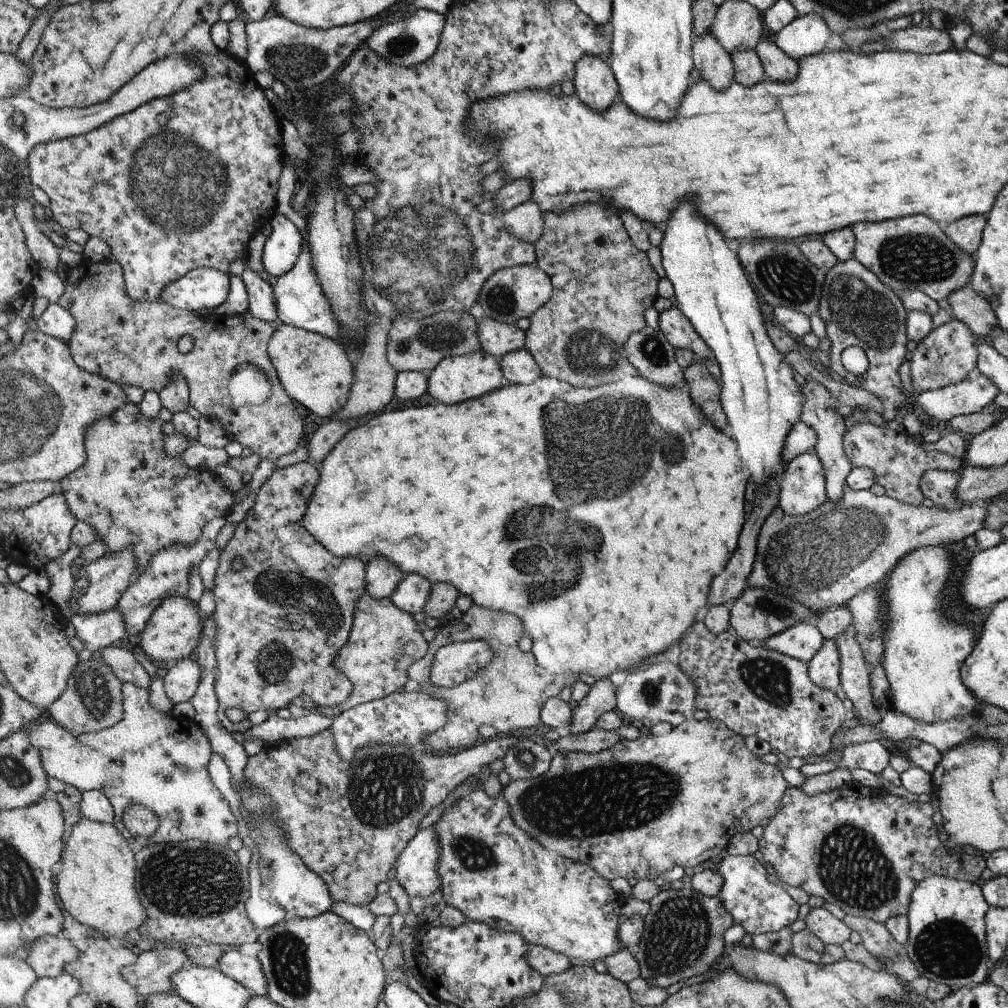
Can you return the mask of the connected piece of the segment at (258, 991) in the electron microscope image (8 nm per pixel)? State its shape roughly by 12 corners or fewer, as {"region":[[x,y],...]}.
{"region":[[230,950],[219,958],[225,975],[252,994],[267,994],[257,957]]}

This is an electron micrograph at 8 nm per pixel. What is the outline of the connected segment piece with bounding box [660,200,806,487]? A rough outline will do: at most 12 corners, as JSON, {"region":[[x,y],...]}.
{"region":[[664,230],[677,308],[715,351],[755,487],[786,473],[806,399],[724,236]]}

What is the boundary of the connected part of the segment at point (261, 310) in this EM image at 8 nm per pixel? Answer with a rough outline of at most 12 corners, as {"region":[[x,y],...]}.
{"region":[[249,270],[241,279],[248,312],[267,323],[278,320],[273,286]]}

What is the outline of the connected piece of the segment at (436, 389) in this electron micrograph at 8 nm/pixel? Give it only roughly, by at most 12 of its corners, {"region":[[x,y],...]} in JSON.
{"region":[[482,350],[443,358],[427,392],[445,405],[506,384],[500,360]]}

